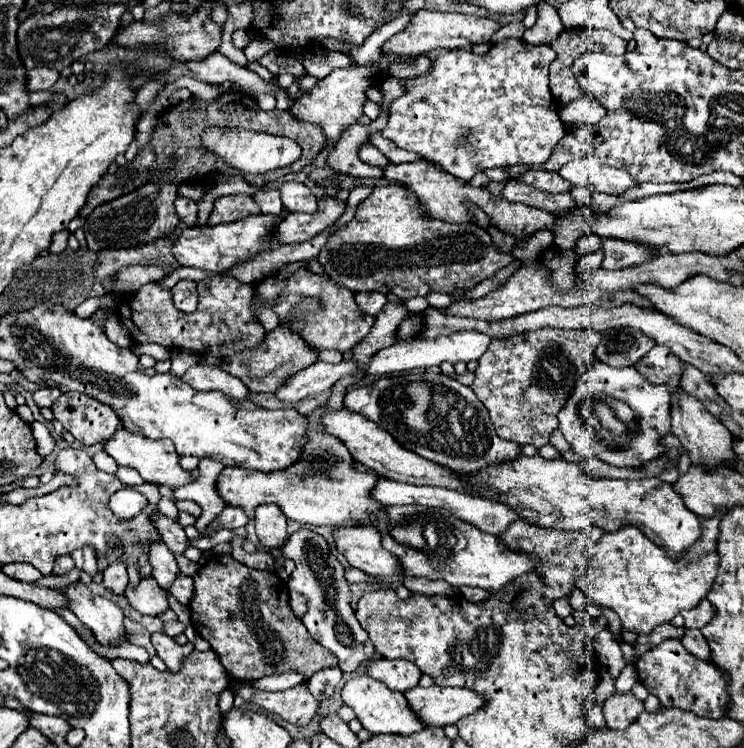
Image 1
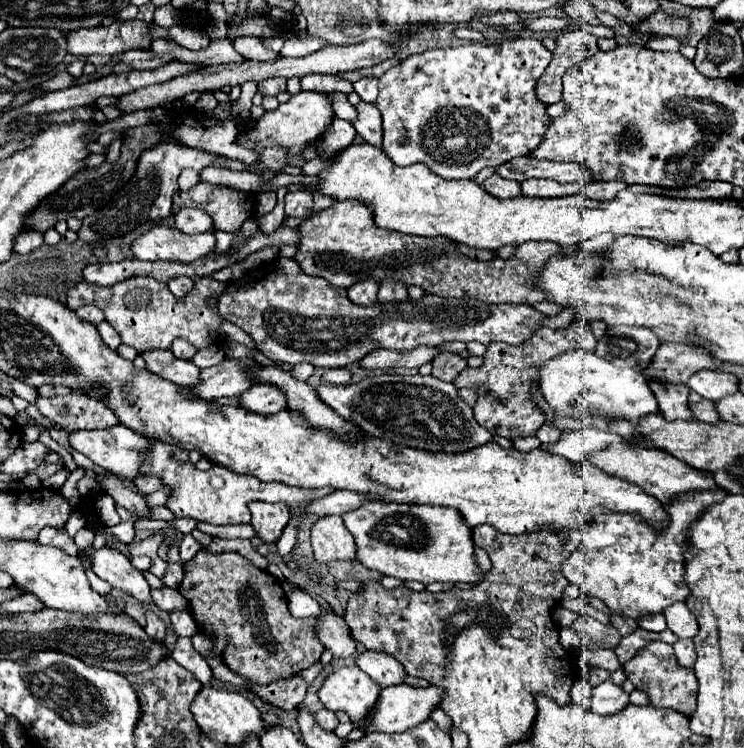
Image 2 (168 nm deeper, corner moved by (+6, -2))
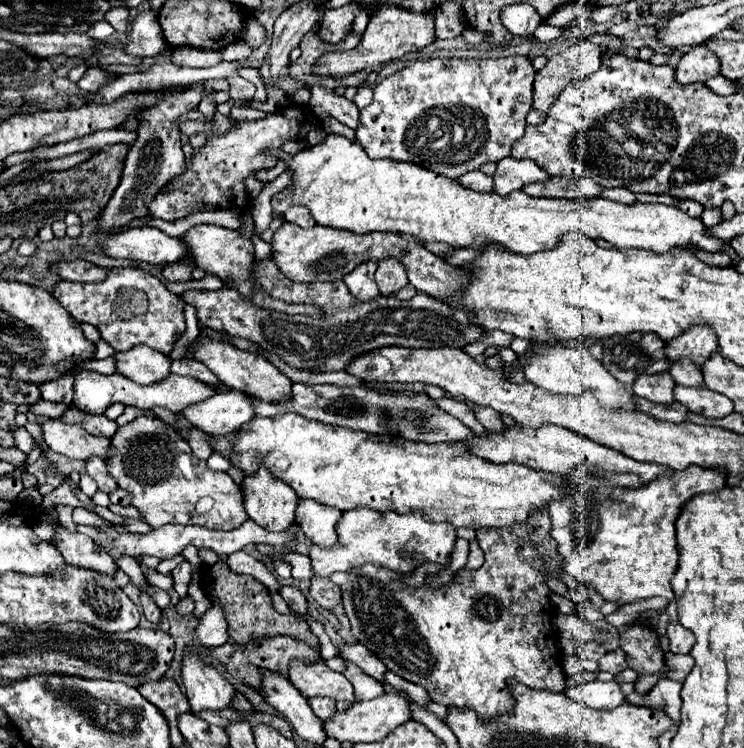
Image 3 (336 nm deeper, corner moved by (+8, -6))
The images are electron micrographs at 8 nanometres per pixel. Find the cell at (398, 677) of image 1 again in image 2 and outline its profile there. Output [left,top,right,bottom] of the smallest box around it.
[356,650,406,688]

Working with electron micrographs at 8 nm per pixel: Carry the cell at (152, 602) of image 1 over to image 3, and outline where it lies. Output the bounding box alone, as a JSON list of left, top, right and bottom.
[54,526,118,576]

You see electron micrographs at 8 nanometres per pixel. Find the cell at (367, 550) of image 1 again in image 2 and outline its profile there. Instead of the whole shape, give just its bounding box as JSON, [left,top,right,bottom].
[312,516,356,562]

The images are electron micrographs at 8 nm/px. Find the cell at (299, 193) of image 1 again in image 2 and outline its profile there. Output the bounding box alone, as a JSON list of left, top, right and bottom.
[286,190,312,218]

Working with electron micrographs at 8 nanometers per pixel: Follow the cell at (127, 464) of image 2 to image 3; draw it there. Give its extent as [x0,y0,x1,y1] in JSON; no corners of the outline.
[42,420,112,460]

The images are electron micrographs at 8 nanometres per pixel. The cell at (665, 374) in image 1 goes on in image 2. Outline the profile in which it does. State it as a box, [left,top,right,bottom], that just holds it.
[644,342,716,382]

